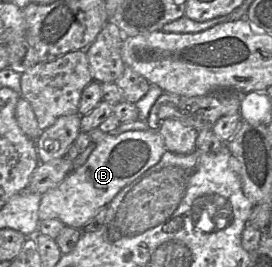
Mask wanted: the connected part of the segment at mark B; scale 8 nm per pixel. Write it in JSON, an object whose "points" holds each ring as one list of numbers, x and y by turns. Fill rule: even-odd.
{"points":[[131,130,112,135,104,133,95,143,87,161,71,171,62,182,41,197,39,220,59,219,66,226,80,229,118,192,159,162,166,147,158,130]]}

